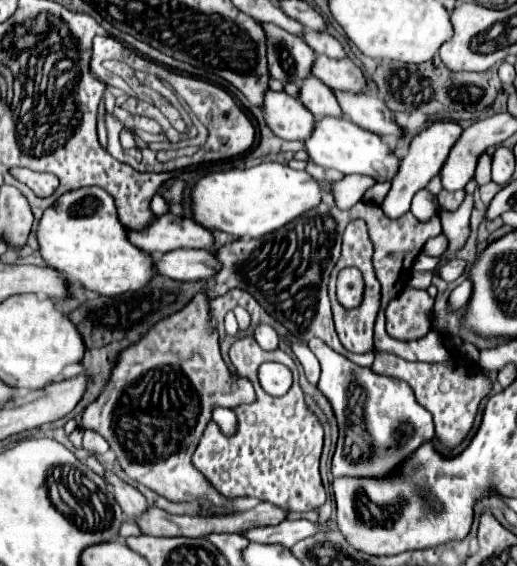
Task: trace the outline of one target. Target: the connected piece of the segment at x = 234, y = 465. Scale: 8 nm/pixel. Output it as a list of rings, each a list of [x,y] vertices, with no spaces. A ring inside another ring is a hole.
[[[244,337],[230,349],[230,359],[240,377],[248,377],[256,389],[256,401],[236,407],[240,415],[240,431],[234,437],[224,437],[216,423],[204,431],[200,445],[192,455],[192,465],[202,471],[208,481],[226,497],[258,497],[286,511],[312,511],[326,501],[319,464],[324,441],[324,429],[308,411],[304,393],[298,385],[296,363],[290,355],[276,349],[266,353],[256,339]],[[264,361],[284,363],[294,373],[294,385],[282,397],[268,395],[258,383],[258,367]]]

